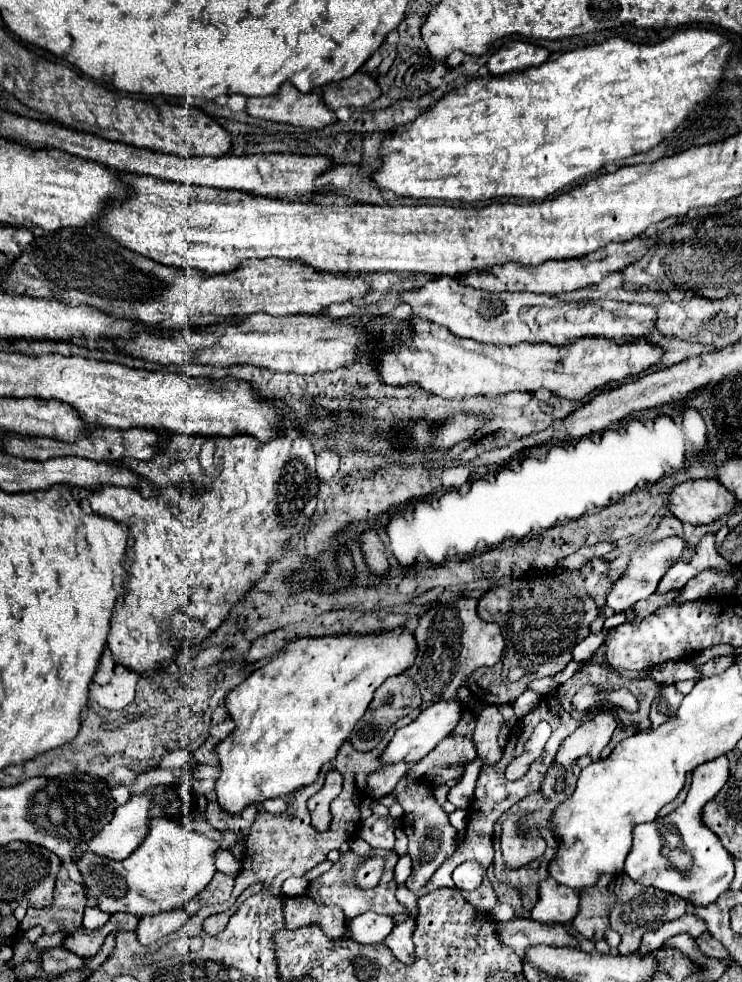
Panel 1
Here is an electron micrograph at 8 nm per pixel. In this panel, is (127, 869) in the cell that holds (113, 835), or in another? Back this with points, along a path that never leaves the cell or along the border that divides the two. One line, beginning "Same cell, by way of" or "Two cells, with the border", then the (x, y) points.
Two cells, with the border (75, 860), (87, 853), (94, 853), (114, 860), (125, 860), (145, 840), (145, 837), (148, 835), (150, 820)

